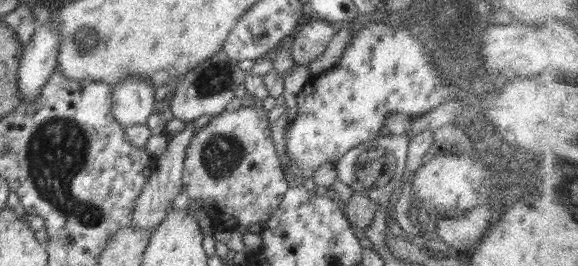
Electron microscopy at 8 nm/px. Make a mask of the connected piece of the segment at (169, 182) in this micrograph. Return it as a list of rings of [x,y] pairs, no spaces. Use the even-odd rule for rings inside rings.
[[[188,122],[180,133],[171,136],[168,147],[166,147],[164,153],[155,158],[154,173],[148,177],[144,189],[138,194],[137,202],[133,205],[131,227],[134,230],[157,227],[165,218],[169,205],[173,203],[177,195],[183,193],[182,173],[186,150],[201,123],[202,122]]]

